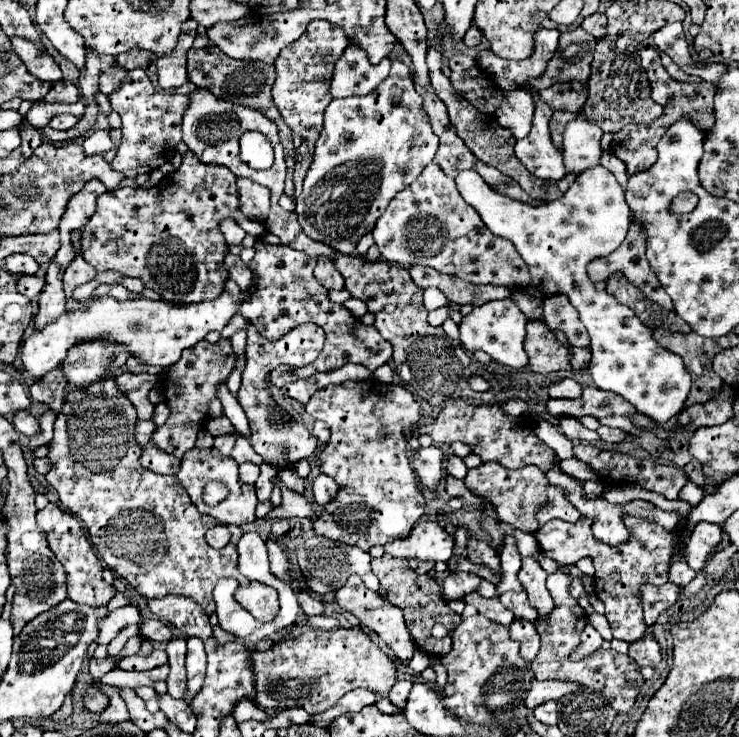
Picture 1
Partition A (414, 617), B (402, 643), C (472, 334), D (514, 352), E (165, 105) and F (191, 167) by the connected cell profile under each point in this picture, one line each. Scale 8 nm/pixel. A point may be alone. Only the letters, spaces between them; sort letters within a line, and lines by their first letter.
A
B
C D
E
F

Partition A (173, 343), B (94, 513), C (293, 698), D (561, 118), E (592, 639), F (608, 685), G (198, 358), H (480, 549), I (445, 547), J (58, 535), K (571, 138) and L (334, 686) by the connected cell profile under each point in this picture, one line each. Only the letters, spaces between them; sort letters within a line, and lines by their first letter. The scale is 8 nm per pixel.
A
B
C L
D
E
F
G
H
I
J
K

